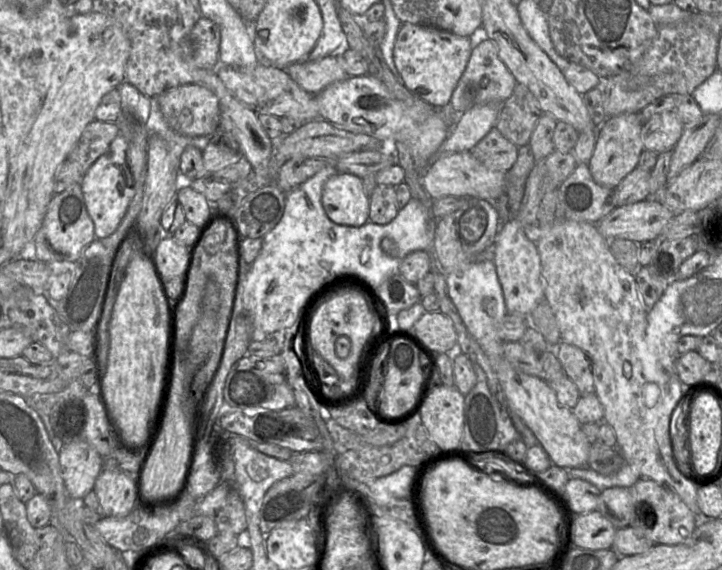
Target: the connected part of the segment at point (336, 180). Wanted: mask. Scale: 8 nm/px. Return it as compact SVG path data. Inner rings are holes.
M339 172L331 176L323 186L321 201L336 224L359 227L369 221L369 199L357 175Z

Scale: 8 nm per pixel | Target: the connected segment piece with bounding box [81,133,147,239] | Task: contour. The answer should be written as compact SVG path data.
M120 134L103 154L85 173L81 188L87 212L94 223L96 239L110 236L124 218L134 197L134 181L141 184L147 175L146 145L129 144Z

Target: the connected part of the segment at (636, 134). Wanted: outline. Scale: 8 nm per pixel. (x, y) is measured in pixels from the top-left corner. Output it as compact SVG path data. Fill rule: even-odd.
M625 113L607 118L597 130L595 148L588 166L593 179L606 188L615 188L632 172L644 150L641 138L642 121L638 113Z

